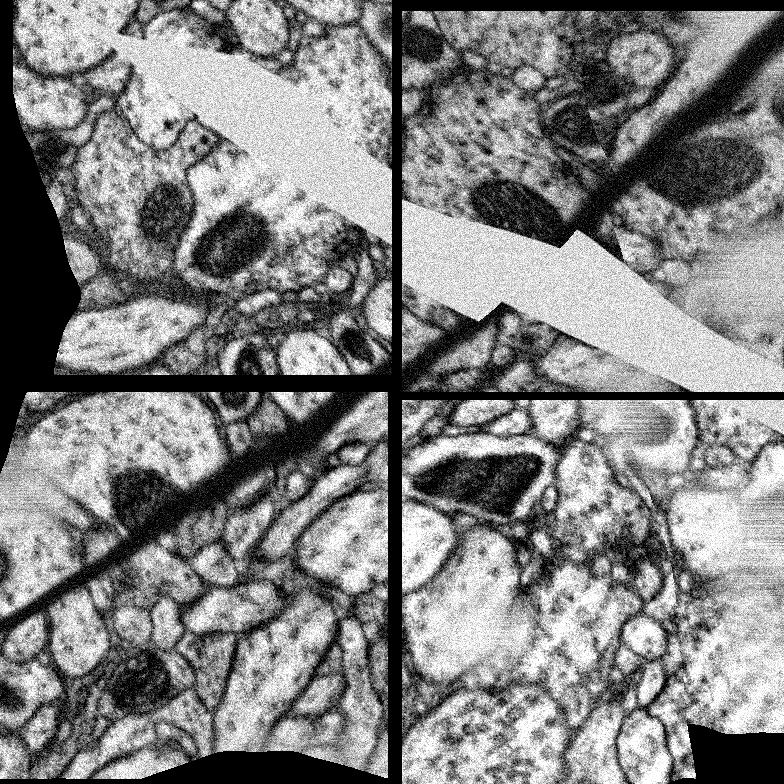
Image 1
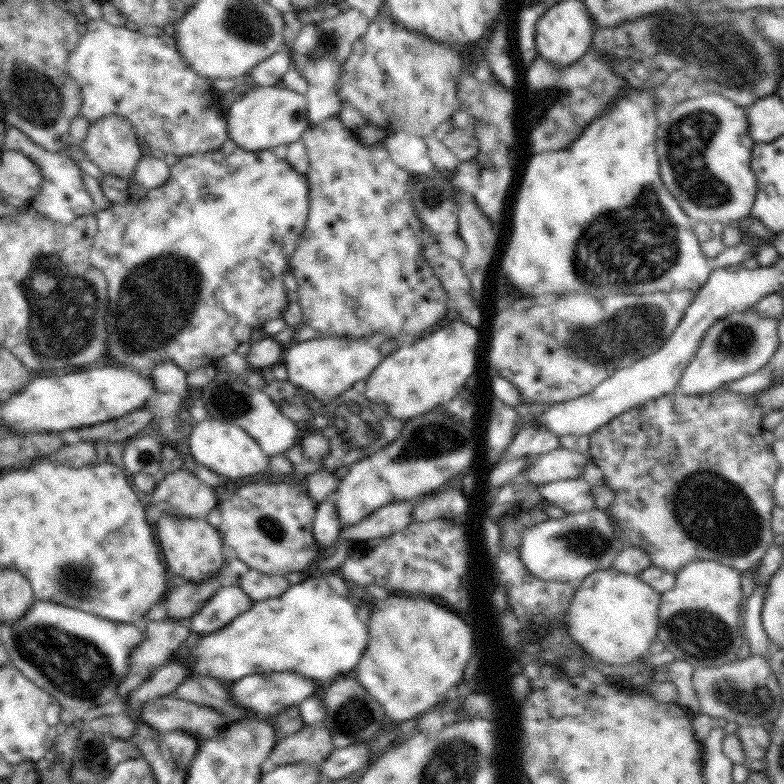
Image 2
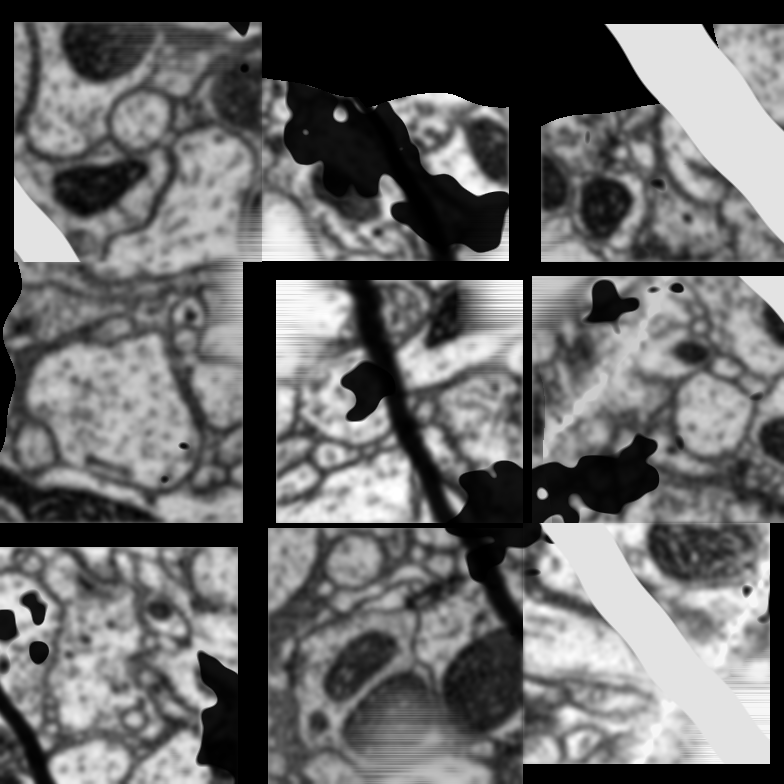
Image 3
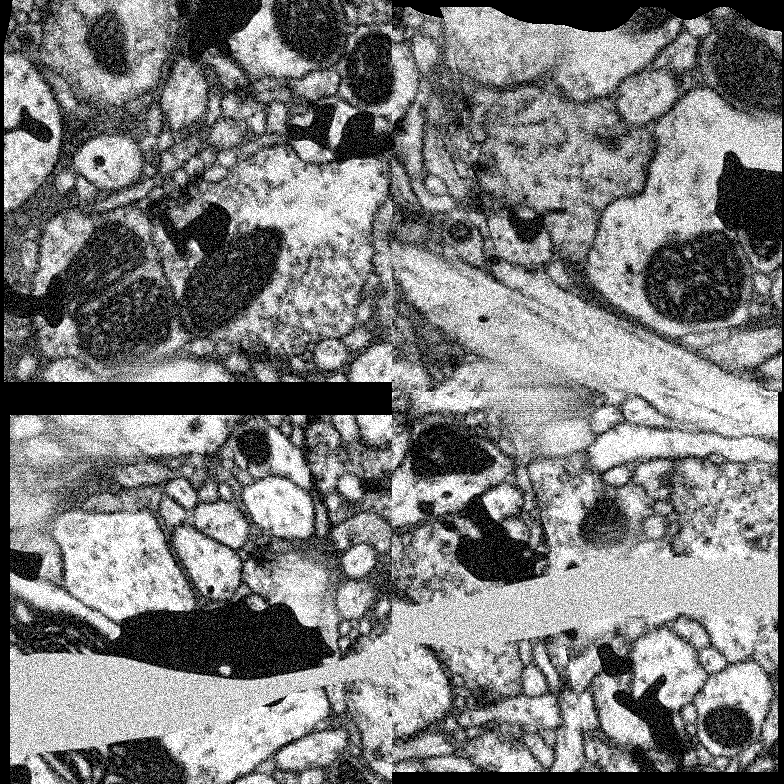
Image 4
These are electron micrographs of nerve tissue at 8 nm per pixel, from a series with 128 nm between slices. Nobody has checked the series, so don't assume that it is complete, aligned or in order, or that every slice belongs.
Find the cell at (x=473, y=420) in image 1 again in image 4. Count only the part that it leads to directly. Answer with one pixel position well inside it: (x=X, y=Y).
(x=353, y=598)

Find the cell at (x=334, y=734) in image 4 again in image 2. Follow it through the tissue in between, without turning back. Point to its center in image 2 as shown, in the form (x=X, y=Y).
(x=263, y=694)

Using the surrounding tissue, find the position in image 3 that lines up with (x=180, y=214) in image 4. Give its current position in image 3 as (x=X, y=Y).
(x=448, y=607)

